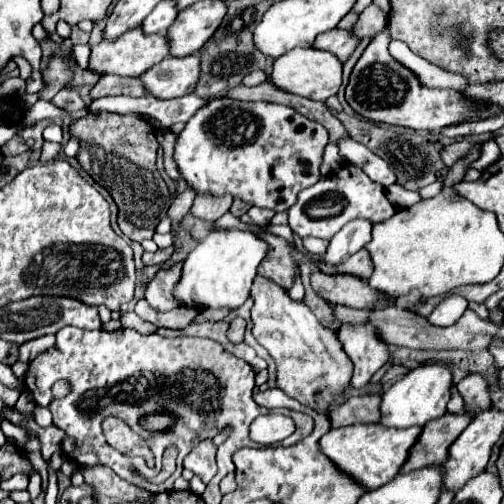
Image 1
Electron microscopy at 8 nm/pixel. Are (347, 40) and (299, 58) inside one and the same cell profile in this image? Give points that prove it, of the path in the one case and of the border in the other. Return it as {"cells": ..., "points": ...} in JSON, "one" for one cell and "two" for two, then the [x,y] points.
{"cells":"two","points":[[313,47],[318,48],[319,50],[328,50],[329,52],[332,52],[335,56],[337,56],[339,60],[342,60],[343,63]]}

